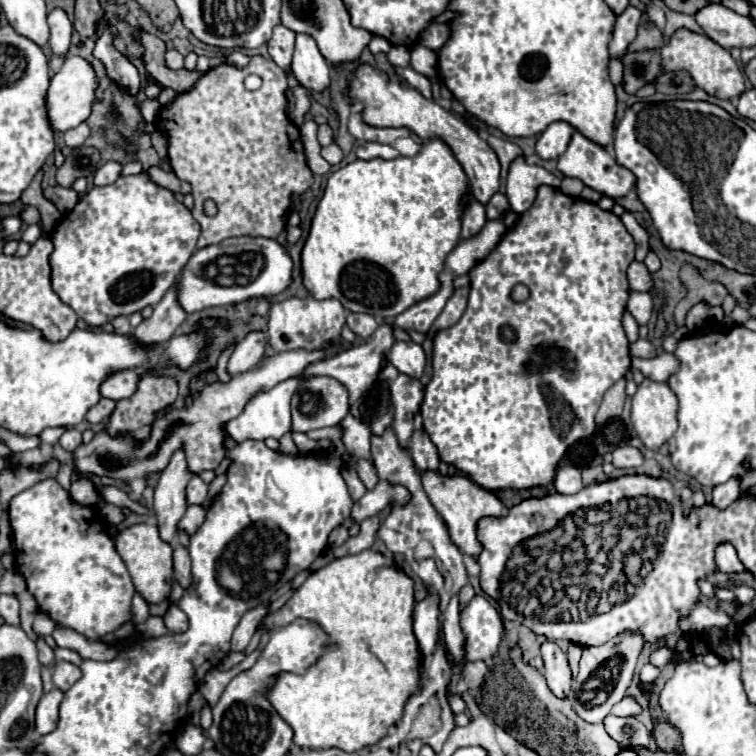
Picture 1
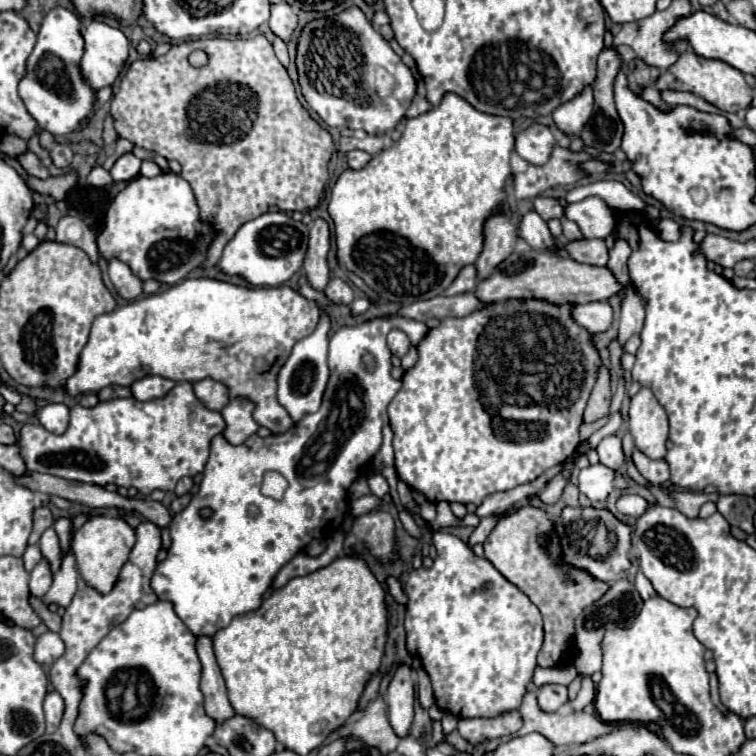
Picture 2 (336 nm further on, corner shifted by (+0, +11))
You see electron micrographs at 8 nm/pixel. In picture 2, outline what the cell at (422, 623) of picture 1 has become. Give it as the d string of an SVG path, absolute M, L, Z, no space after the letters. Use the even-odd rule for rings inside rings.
M400 666L388 686L386 704L388 704L388 722L396 736L404 738L410 732L414 720L414 680L410 666Z

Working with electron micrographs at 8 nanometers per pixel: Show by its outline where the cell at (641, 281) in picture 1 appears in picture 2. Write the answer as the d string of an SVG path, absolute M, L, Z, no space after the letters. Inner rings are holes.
M568 240L564 244L568 256L580 264L590 266L606 266L608 248L602 240Z

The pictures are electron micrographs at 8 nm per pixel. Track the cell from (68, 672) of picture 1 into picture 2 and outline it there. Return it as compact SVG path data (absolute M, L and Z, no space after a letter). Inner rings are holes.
M44 632L42 636L36 638L36 646L34 646L34 660L38 664L54 664L54 660L58 660L64 652L64 642L60 640L60 636L56 632Z

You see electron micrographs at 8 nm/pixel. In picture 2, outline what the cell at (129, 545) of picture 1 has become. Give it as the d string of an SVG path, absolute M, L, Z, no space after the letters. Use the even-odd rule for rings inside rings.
M92 516L90 520L86 520L84 526L76 530L72 536L72 554L76 558L76 568L84 584L100 594L110 592L118 578L118 572L122 570L122 564L128 560L134 540L136 540L134 530L122 518Z

